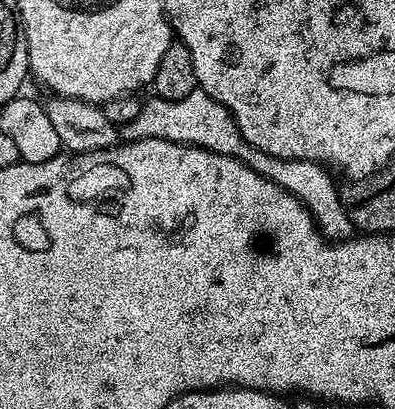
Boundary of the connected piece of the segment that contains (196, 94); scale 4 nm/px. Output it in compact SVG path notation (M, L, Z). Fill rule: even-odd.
M196 88L189 92L181 100L165 100L151 96L142 103L140 112L133 120L121 126L121 134L128 142L136 142L142 138L164 138L169 142L182 142L188 146L200 146L206 150L212 150L217 154L229 154L232 156L242 155L245 150L245 143L239 136L239 129L235 127L233 116L217 100L206 94L204 90Z

